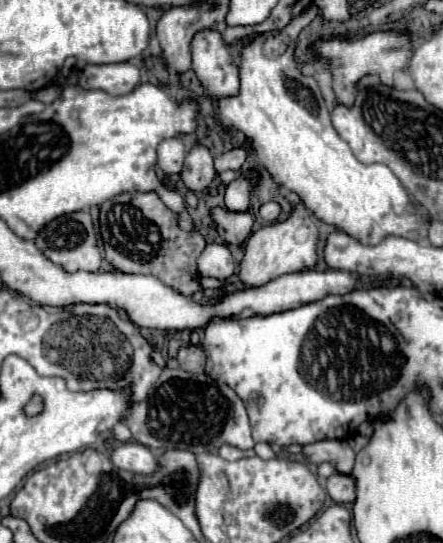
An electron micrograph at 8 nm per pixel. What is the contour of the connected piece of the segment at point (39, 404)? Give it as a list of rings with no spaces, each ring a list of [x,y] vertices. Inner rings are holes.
[[[35,394],[29,402],[27,402],[27,406],[25,406],[25,414],[27,416],[37,416],[37,414],[41,414],[43,412],[43,398],[39,396],[39,394]]]

